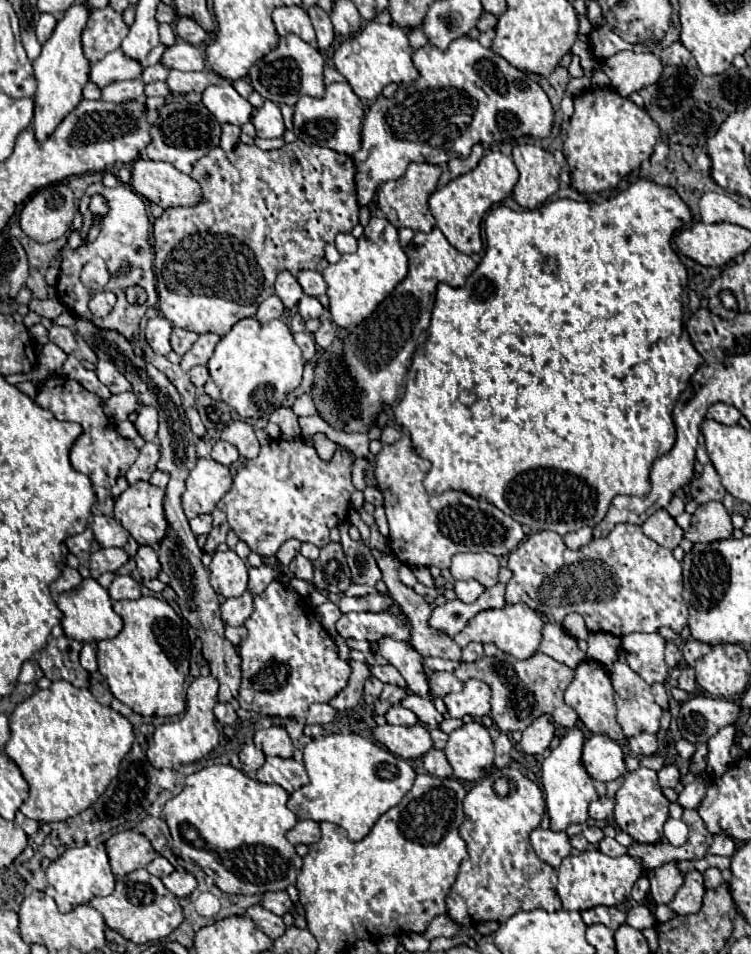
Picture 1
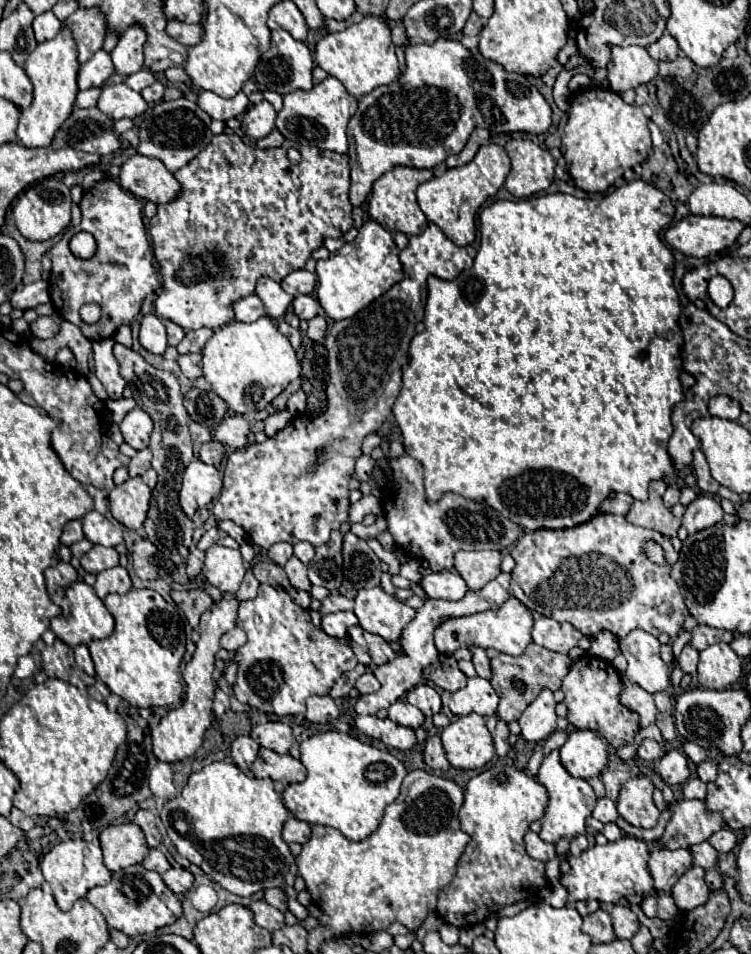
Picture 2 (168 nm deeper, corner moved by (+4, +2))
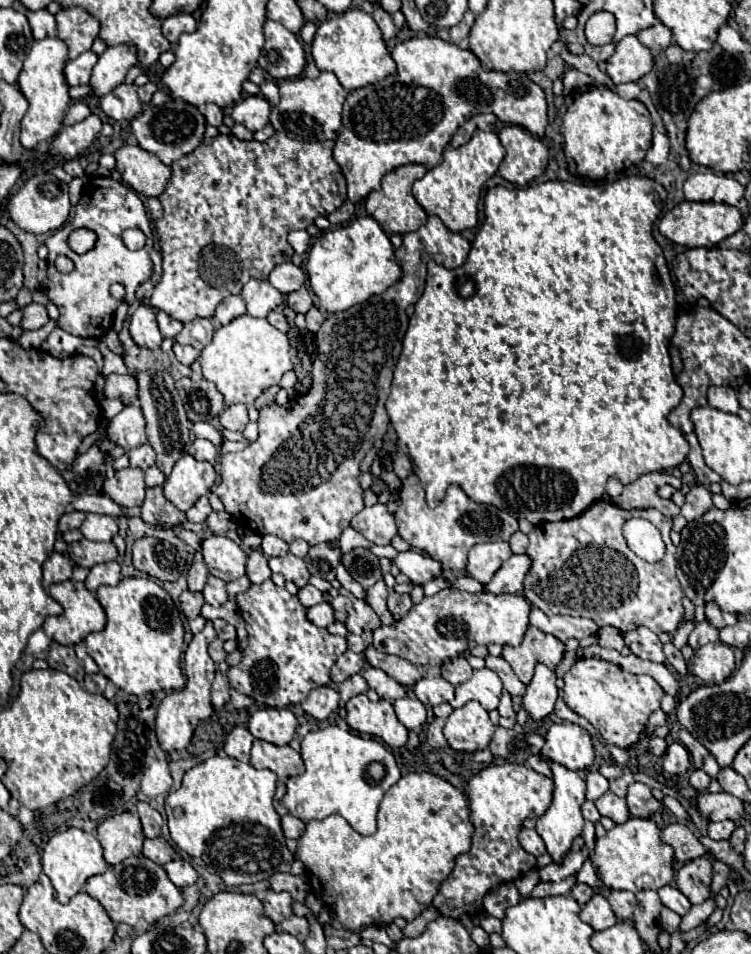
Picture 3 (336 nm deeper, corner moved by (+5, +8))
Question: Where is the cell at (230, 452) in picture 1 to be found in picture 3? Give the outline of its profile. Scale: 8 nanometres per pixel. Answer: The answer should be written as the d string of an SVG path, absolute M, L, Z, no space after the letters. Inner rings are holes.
M196 439L196 441L192 443L192 455L194 455L196 459L214 463L214 459L218 457L218 447L214 447L208 439Z

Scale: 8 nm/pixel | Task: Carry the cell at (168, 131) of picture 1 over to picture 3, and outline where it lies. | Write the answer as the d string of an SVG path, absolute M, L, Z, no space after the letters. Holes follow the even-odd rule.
M168 101L160 107L150 105L146 111L142 111L136 119L130 123L132 133L138 141L138 145L150 153L154 153L164 165L172 165L174 161L182 159L190 151L194 151L202 139L206 129L206 117L196 105L186 105L186 101Z

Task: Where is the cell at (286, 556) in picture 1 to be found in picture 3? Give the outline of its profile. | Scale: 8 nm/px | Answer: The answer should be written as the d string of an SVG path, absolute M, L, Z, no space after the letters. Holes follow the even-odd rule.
M264 535L260 547L262 547L264 555L268 555L268 557L278 557L278 555L288 553L288 543L282 541L280 537L274 537L274 535Z

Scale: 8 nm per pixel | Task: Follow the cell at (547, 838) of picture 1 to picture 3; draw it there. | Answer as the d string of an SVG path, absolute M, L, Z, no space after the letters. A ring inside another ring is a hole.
M522 829L520 835L518 835L518 839L520 839L520 845L522 845L528 853L532 853L532 855L536 855L536 857L540 857L542 853L546 853L544 841L542 841L540 835L536 833L536 829Z

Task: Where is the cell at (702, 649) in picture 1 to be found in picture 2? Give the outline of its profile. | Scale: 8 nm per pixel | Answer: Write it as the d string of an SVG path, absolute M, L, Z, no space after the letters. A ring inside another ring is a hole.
M697 625L693 629L693 641L691 645L699 651L703 651L707 645L713 645L713 643L729 643L733 639L733 633L731 631L725 631L725 629L715 629L715 627L709 627L709 625Z

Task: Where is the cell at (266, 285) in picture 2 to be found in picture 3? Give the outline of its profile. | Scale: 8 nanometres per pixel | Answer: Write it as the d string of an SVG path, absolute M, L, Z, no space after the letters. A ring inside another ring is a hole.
M250 279L244 289L242 297L248 303L248 315L252 317L266 317L270 311L282 307L282 293L270 285L270 281L264 279Z

